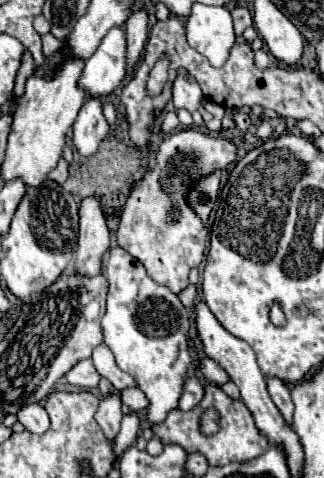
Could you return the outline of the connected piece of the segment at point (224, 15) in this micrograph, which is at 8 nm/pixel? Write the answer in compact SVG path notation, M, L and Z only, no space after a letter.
M194 3L184 27L188 45L202 53L210 65L222 67L226 63L234 45L234 25L226 7Z

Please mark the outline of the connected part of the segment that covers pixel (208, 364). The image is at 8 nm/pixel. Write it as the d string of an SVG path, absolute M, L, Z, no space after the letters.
M208 357L202 359L202 363L200 363L200 371L202 371L202 375L204 375L210 383L224 385L224 383L230 381L228 373L226 373L226 371L216 363L216 361L212 361L212 359L208 359Z

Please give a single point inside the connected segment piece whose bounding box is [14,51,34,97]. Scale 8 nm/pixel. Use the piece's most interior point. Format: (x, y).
(27, 67)

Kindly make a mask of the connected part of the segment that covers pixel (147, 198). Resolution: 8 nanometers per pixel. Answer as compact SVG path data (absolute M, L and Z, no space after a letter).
M184 129L170 135L158 147L158 163L150 167L140 183L134 185L116 231L118 245L146 267L146 273L172 293L188 287L188 271L204 259L208 231L184 201L190 183L216 169L228 167L236 159L236 145L222 137Z

